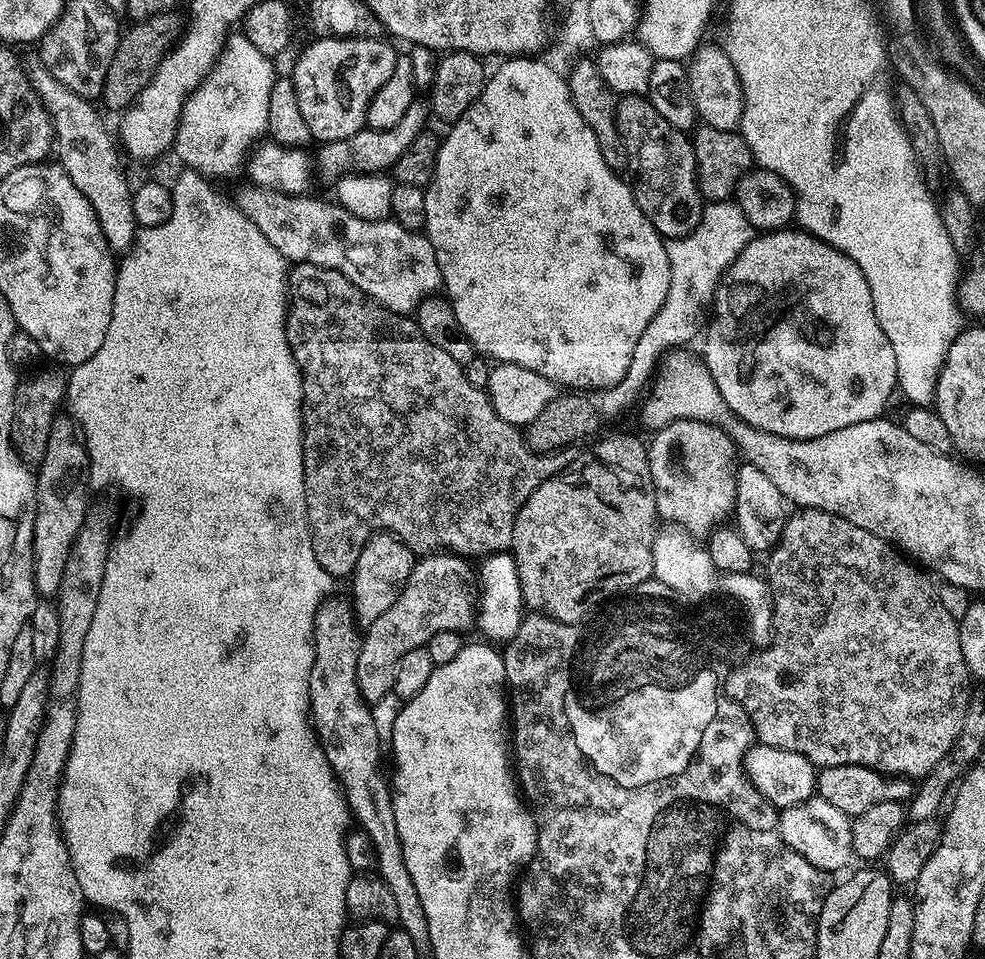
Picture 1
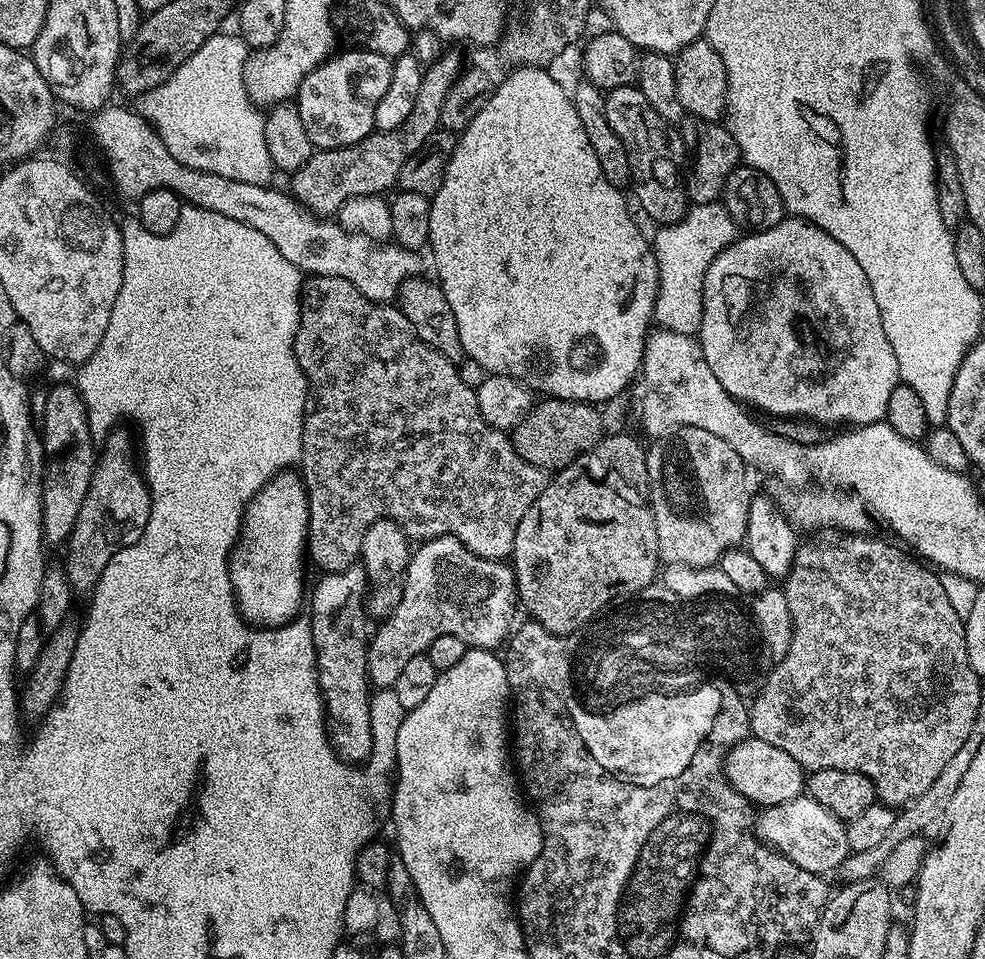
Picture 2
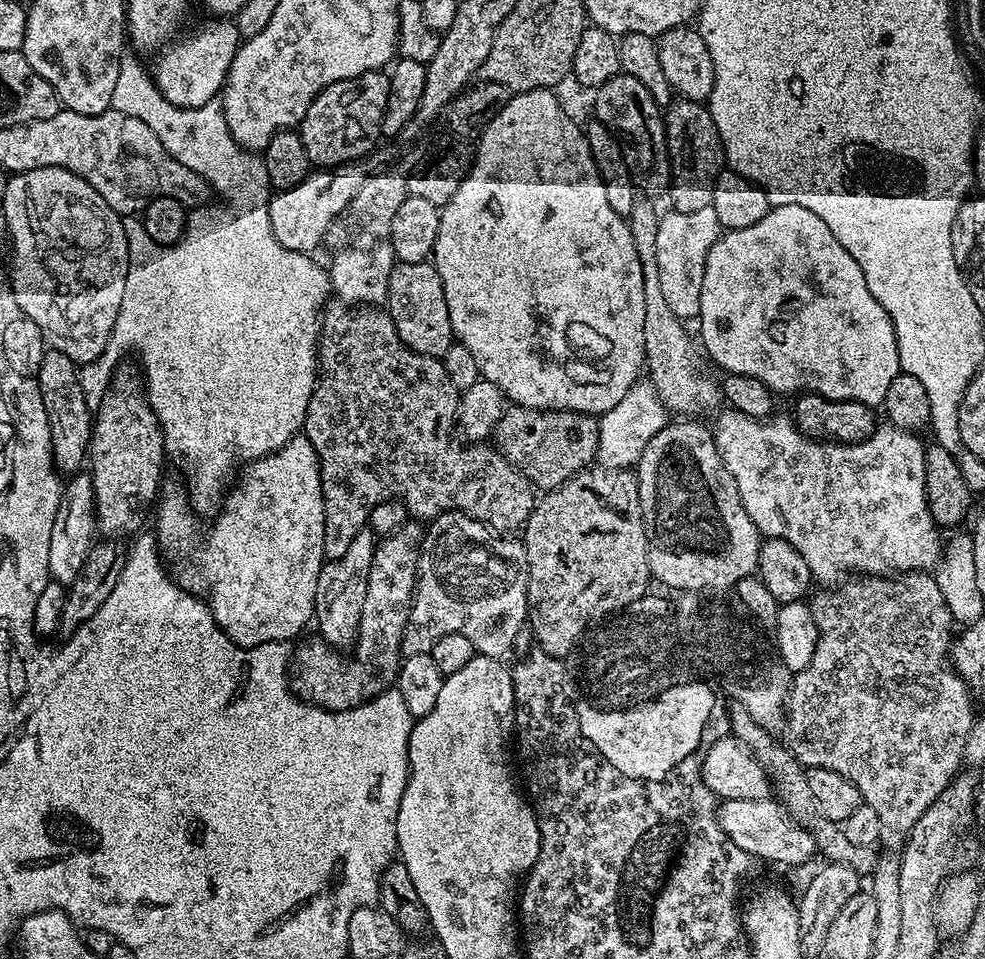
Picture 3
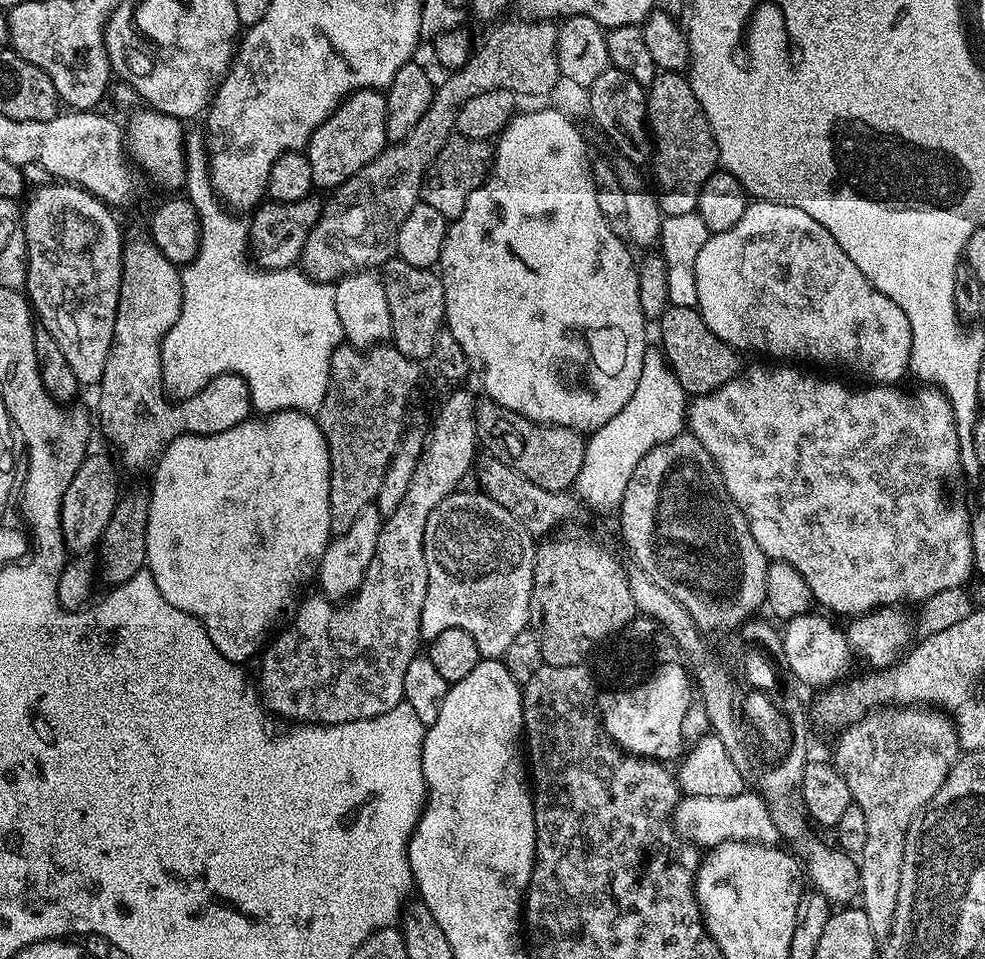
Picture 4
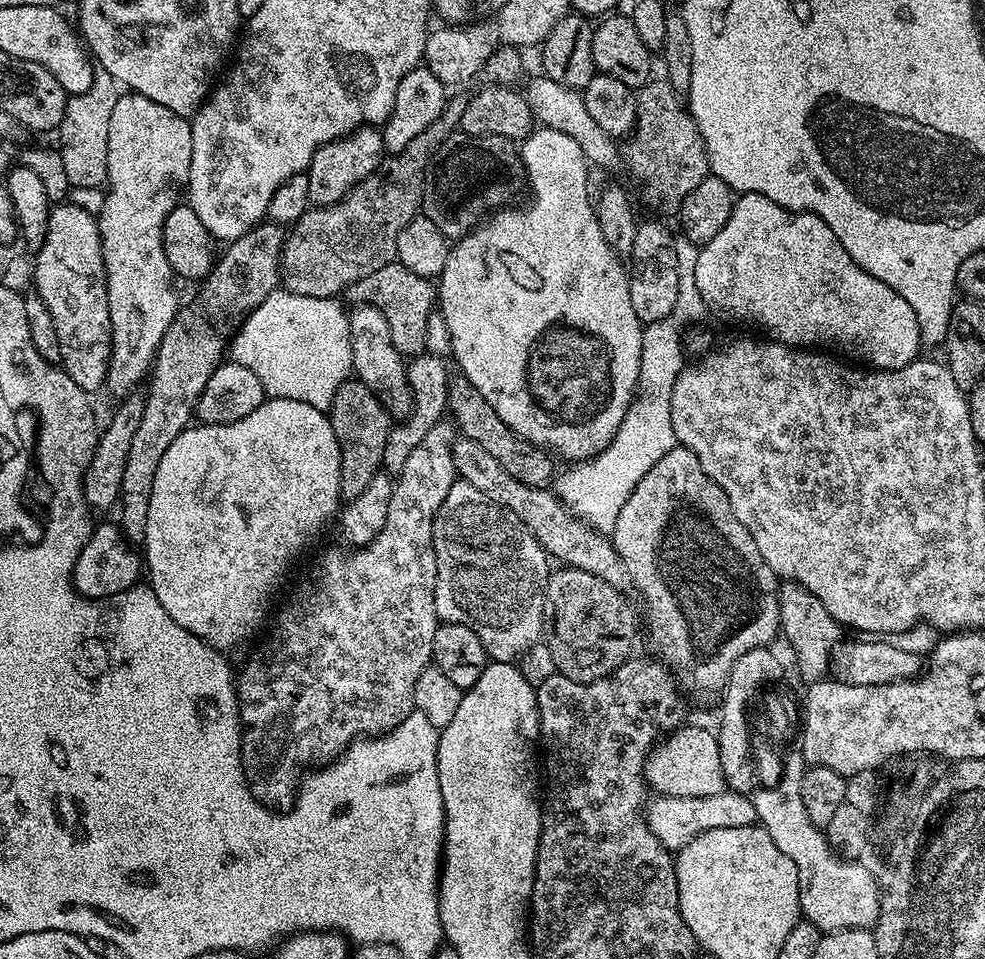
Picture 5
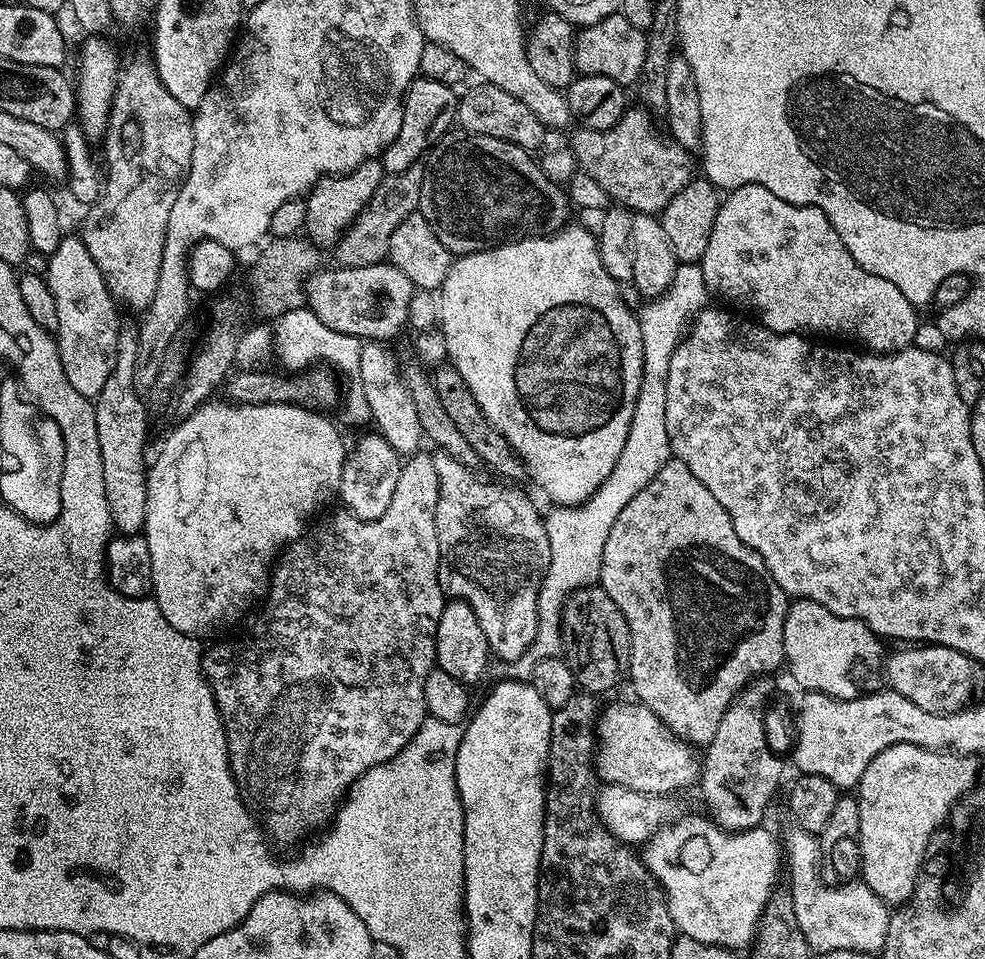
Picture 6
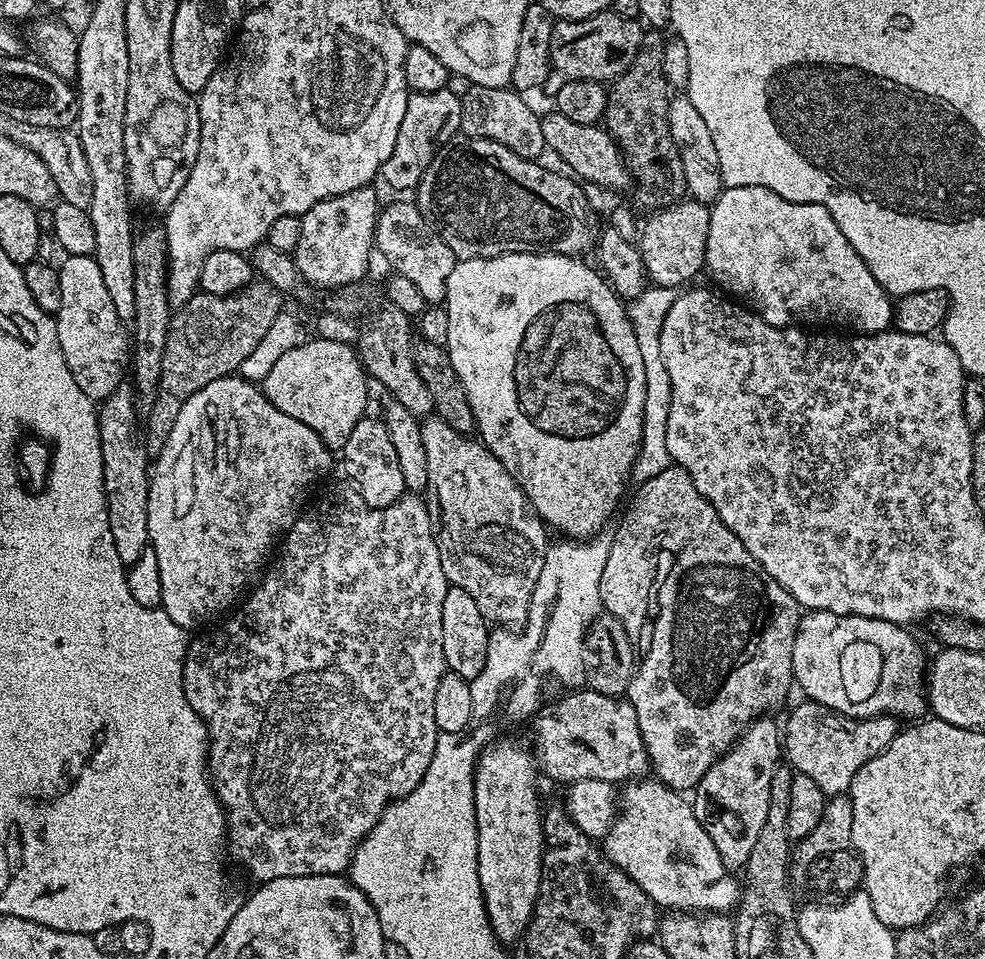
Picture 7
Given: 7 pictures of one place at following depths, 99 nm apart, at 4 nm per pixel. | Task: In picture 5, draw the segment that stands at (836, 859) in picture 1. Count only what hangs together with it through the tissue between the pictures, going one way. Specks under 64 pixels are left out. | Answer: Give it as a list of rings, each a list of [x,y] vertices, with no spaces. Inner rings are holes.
[[[725,790],[718,794],[710,794],[706,798],[674,798],[657,795],[646,804],[648,829],[669,850],[679,850],[686,846],[698,834],[706,830],[730,830],[738,826],[750,826],[757,823],[755,802],[751,795]]]

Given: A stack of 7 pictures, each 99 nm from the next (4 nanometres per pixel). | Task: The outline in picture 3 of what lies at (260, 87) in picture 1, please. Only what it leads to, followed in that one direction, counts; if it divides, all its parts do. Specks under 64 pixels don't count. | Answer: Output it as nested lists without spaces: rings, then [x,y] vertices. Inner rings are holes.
[[[126,48],[120,55],[111,109],[132,118],[141,118],[171,157],[202,174],[215,193],[226,194],[225,207],[268,207],[274,189],[263,157],[236,143],[226,126],[223,105],[213,100],[202,107],[182,108],[168,102],[147,69],[145,72],[142,68],[137,56],[137,51],[132,48]]]

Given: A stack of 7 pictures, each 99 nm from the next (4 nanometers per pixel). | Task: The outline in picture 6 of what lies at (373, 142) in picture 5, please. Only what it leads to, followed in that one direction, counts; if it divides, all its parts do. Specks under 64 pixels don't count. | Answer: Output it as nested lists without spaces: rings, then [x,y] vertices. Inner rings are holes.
[[[374,159],[362,162],[362,166],[344,173],[343,176],[324,176],[320,179],[306,196],[304,232],[307,239],[317,246],[335,245],[354,223],[357,214],[370,202],[370,198],[374,198],[385,175],[383,163]]]

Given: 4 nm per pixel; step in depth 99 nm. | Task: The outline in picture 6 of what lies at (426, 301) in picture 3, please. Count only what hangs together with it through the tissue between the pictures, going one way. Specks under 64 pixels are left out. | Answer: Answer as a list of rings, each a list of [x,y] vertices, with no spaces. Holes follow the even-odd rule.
[[[391,262],[339,267],[325,267],[305,279],[306,307],[318,314],[318,322],[330,326],[330,330],[338,330],[338,334],[359,336],[364,342],[392,342],[400,331],[409,327],[408,311],[414,289],[410,278],[406,278],[402,270],[395,268]]]

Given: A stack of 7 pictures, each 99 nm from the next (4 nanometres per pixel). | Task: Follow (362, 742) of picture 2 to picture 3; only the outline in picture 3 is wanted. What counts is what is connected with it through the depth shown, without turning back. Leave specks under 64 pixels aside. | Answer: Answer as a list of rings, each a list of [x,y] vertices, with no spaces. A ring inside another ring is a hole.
[[[371,531],[360,532],[354,542],[350,542],[346,554],[337,560],[327,561],[318,574],[314,624],[320,627],[319,639],[325,640],[331,648],[348,650],[356,643],[356,631],[362,618],[362,602],[366,602],[370,562],[374,562],[377,543],[377,537]]]

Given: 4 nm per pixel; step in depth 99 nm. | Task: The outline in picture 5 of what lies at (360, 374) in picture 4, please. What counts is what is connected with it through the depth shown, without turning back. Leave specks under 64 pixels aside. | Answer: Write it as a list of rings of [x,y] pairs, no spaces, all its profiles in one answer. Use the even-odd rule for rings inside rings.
[[[355,378],[345,380],[334,394],[330,419],[340,451],[340,495],[345,501],[350,501],[358,498],[358,494],[362,494],[362,490],[370,486],[370,478],[374,478],[381,471],[386,438],[394,420],[383,400]]]

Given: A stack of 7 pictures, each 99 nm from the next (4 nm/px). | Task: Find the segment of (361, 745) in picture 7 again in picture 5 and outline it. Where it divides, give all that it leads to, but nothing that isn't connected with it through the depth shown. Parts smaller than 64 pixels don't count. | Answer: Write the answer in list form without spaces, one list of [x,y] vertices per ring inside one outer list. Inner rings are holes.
[[[441,422],[434,430],[426,433],[426,438],[414,446],[410,458],[406,458],[406,466],[402,466],[399,476],[395,477],[390,498],[390,514],[384,529],[378,533],[369,544],[357,547],[352,552],[343,552],[336,548],[328,552],[320,560],[320,569],[316,572],[316,592],[309,596],[300,596],[296,600],[296,613],[284,612],[280,616],[280,628],[276,628],[256,649],[252,657],[238,668],[236,676],[236,698],[240,701],[240,757],[252,797],[258,803],[273,810],[287,810],[296,803],[296,793],[306,770],[313,766],[327,766],[336,757],[343,754],[350,745],[361,738],[383,736],[392,732],[414,710],[414,682],[418,682],[418,674],[432,664],[432,647],[434,634],[438,627],[436,607],[434,606],[434,586],[436,585],[436,559],[434,558],[434,542],[432,527],[438,514],[438,506],[446,502],[446,494],[450,494],[450,486],[458,477],[454,458],[452,457],[452,442],[454,428],[451,423]]]

